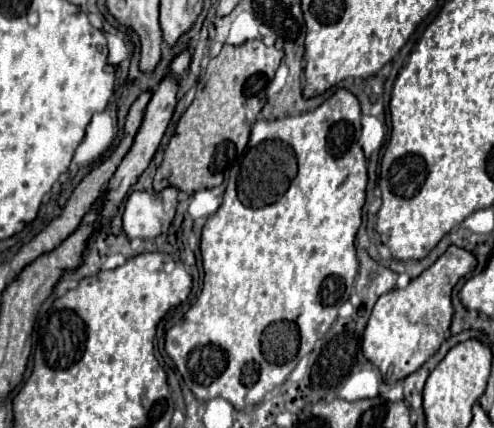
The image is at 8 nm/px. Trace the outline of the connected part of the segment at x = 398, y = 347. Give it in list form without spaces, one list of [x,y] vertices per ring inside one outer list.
[[[450,245],[446,253],[416,279],[412,279],[408,287],[394,289],[376,301],[362,337],[362,353],[380,369],[386,383],[394,383],[412,375],[438,351],[450,329],[450,293],[454,285],[474,267],[476,257],[470,251]]]

